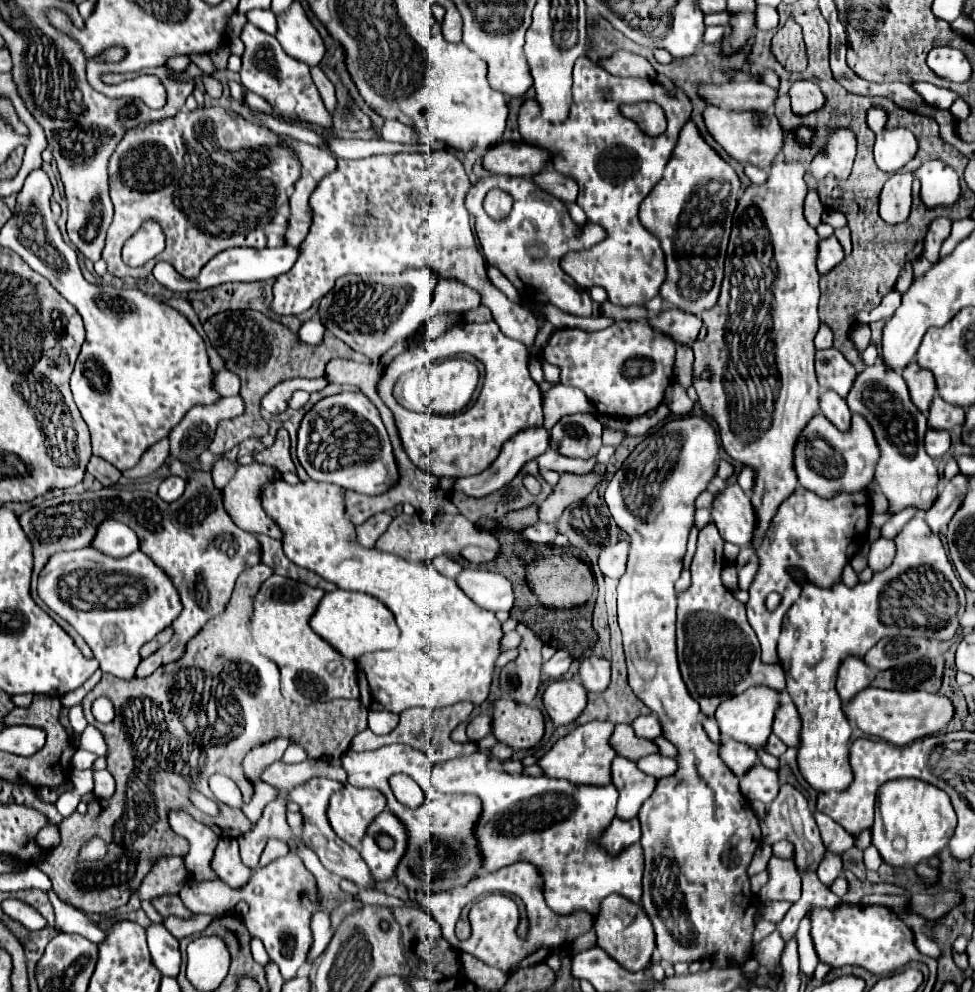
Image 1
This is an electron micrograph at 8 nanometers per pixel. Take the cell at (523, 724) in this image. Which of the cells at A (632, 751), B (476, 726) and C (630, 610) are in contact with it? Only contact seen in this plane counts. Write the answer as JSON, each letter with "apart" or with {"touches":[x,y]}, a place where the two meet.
{"A":"apart","B":{"touches":[491,723]},"C":"apart"}

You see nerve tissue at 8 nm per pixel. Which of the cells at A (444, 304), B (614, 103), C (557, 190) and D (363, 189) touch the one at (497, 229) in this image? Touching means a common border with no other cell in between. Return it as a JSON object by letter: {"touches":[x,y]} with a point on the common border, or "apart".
{"A":"apart","B":{"touches":[581,250]},"C":{"touches":[548,192]},"D":{"touches":[464,201]}}

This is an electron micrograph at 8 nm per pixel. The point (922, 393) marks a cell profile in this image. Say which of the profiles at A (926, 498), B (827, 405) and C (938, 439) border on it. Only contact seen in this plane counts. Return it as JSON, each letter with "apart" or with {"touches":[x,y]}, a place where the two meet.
{"A":{"touches":[909,395]},"B":"apart","C":"apart"}

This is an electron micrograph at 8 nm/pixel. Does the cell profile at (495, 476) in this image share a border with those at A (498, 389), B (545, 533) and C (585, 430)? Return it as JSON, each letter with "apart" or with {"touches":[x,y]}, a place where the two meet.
{"A":{"touches":[499,452]},"B":"apart","C":{"touches":[549,438]}}

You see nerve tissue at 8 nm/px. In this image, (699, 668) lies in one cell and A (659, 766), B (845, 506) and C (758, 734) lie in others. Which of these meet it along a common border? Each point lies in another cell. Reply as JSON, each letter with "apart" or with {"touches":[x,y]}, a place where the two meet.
{"A":"apart","B":{"touches":[757,638]},"C":{"touches":[745,690]}}

